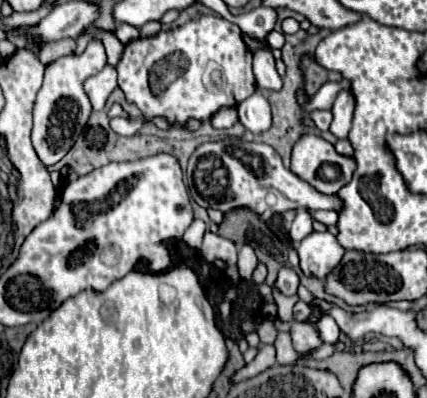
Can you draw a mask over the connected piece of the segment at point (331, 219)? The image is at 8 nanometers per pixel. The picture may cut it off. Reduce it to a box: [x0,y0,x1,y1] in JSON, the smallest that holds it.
[313,210,338,225]

